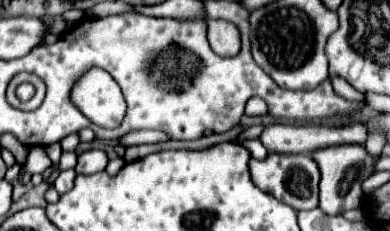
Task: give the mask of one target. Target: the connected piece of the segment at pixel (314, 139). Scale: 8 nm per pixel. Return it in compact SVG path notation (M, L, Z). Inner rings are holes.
M357 123L349 127L319 125L269 125L263 129L263 145L279 155L311 155L315 149L345 143L365 143L367 127Z

